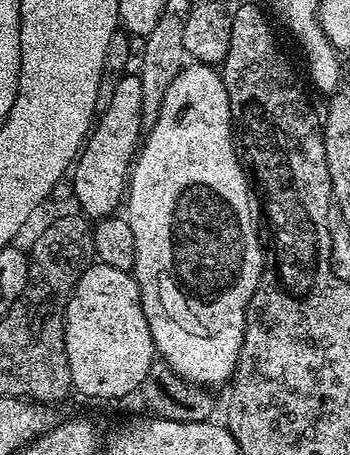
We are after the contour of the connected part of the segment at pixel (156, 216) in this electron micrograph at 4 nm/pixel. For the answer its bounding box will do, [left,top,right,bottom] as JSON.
[124,63,264,390]

